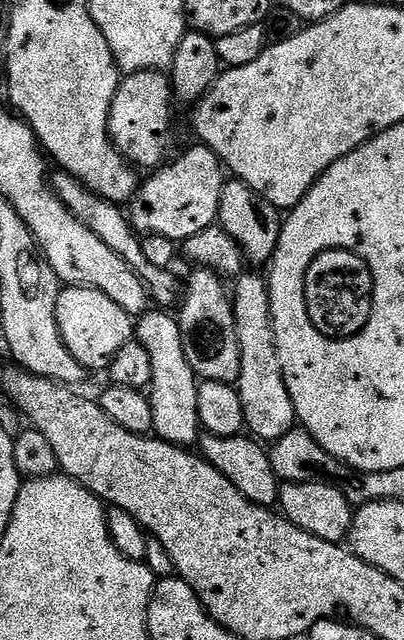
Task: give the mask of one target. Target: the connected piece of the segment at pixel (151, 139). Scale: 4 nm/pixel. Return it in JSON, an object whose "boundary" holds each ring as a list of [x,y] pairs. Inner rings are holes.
{"boundary":[[[144,70],[123,75],[119,79],[118,89],[110,107],[110,140],[117,146],[118,153],[139,169],[157,169],[167,159],[166,147],[170,144],[170,127],[174,124],[175,104],[172,81],[165,71]]]}

